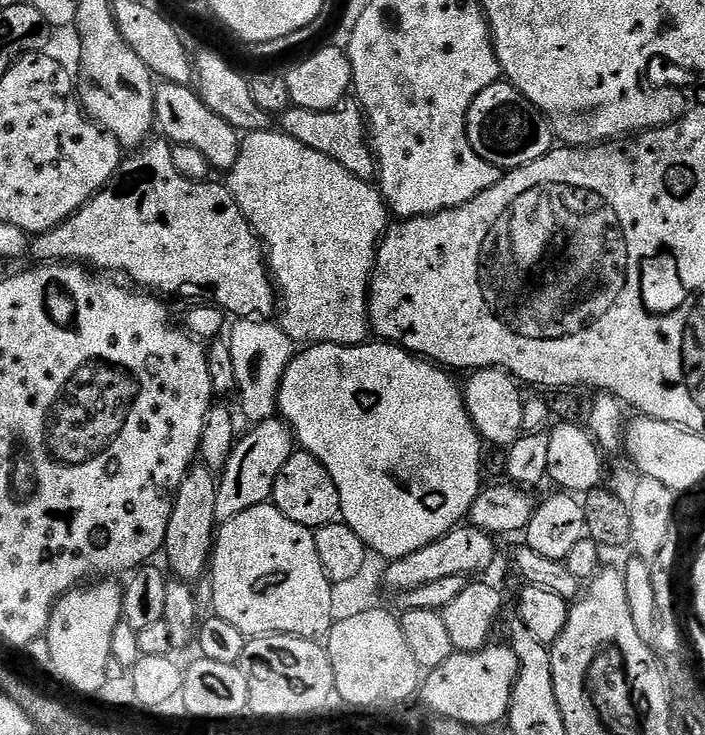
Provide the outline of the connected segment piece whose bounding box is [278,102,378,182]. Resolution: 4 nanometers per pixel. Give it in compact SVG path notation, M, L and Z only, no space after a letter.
M345 102L325 112L293 106L280 113L278 128L286 135L298 138L302 146L310 146L310 150L318 150L318 154L326 154L326 158L334 158L334 162L346 166L350 174L369 182L377 179L378 165L372 154L366 117L359 103Z

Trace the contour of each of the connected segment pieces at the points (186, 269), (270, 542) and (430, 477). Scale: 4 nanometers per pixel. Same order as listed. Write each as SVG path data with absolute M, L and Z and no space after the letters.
M152 138L152 139L149 139L147 142L141 144L139 148L135 149L135 151L133 151L131 155L129 155L129 156L132 156L129 158L129 160L128 160L128 157L121 159L120 169L113 174L112 180L109 182L109 184L107 184L106 187L103 188L100 191L100 193L98 193L98 195L92 199L91 202L89 202L89 204L87 204L86 206L82 206L80 209L77 210L77 212L73 214L73 216L71 216L71 218L69 218L69 220L67 220L66 222L62 222L54 230L50 230L49 232L41 232L39 233L39 235L35 237L35 239L31 241L31 244L30 244L31 255L33 257L36 255L37 258L40 259L37 261L40 261L40 262L71 262L77 266L87 266L89 269L95 270L97 273L100 273L100 274L116 274L112 272L121 272L122 275L129 276L129 278L133 280L133 282L131 281L133 285L139 286L141 289L144 289L144 290L151 290L153 293L156 293L156 294L165 294L164 292L184 292L184 291L197 292L197 294L200 295L200 298L207 298L209 301L211 301L211 303L215 304L216 307L224 309L225 313L227 313L227 315L232 318L239 318L241 320L250 320L250 319L253 319L253 317L255 316L260 318L271 317L272 316L270 315L271 312L274 311L273 313L275 313L278 308L278 293L273 285L271 275L268 271L268 266L266 263L266 249L260 237L256 235L256 231L253 230L253 228L250 226L250 222L242 214L242 210L238 210L238 202L234 202L234 198L230 194L230 190L223 183L212 184L213 182L205 182L203 180L191 180L190 178L182 178L182 174L178 174L178 170L174 170L174 158L172 157L172 149L173 149L173 145L169 143L169 141L163 138Z
M271 502L250 506L250 510L242 510L242 514L219 525L210 561L210 579L211 611L230 622L230 626L242 630L245 638L300 636L304 640L319 641L327 637L333 626L330 612L333 584L328 580L326 570L322 570L315 531L298 522L290 522L290 518L286 518L286 514Z
M373 342L355 344L349 348L342 346L341 344L314 344L305 347L303 350L297 351L295 355L293 355L292 361L289 363L284 377L281 380L280 393L277 395L277 402L279 404L279 415L282 417L284 423L291 428L295 443L299 445L303 451L309 452L309 454L311 454L314 458L318 458L318 462L322 462L322 466L326 466L326 470L330 474L330 478L334 478L334 486L338 490L338 498L340 499L340 514L343 523L348 524L350 526L350 530L354 530L354 534L358 534L358 538L362 538L362 542L368 547L368 549L377 551L378 554L384 556L385 559L391 562L394 560L401 560L404 556L409 556L418 550L422 550L422 546L430 546L430 542L441 540L447 532L451 532L453 528L457 527L457 525L459 525L461 521L467 517L470 506L474 506L474 498L478 498L478 494L480 493L480 489L482 487L482 481L480 481L480 463L484 460L485 445L482 443L480 434L476 431L474 422L470 418L468 407L464 401L464 394L461 385L459 383L456 385L455 382L448 377L451 375L449 375L445 369L419 356L412 355L411 352L407 352L405 348L400 348L396 344L389 344L387 342L375 342L376 344L372 343Z

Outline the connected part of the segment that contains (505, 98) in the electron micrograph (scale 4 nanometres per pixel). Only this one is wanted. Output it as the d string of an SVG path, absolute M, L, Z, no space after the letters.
M507 82L486 86L486 90L474 98L464 123L464 131L474 154L501 170L538 162L538 158L552 151L558 140L548 117L543 116L515 86Z

